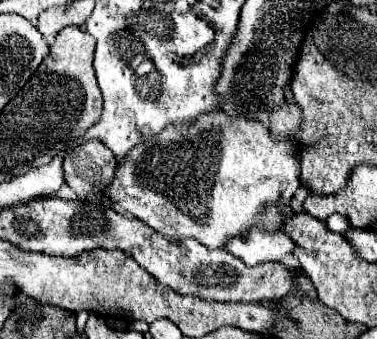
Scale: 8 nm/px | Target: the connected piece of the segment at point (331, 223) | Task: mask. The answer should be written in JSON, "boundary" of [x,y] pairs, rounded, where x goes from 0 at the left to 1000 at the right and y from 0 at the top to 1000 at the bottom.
{"boundary":[[[889,628],[883,640],[873,640],[873,646],[867,646],[867,670],[873,670],[878,681],[894,681],[894,687],[915,687],[915,681],[936,676],[936,670],[926,664],[926,652],[915,652],[915,640],[905,640],[905,628]]]}

